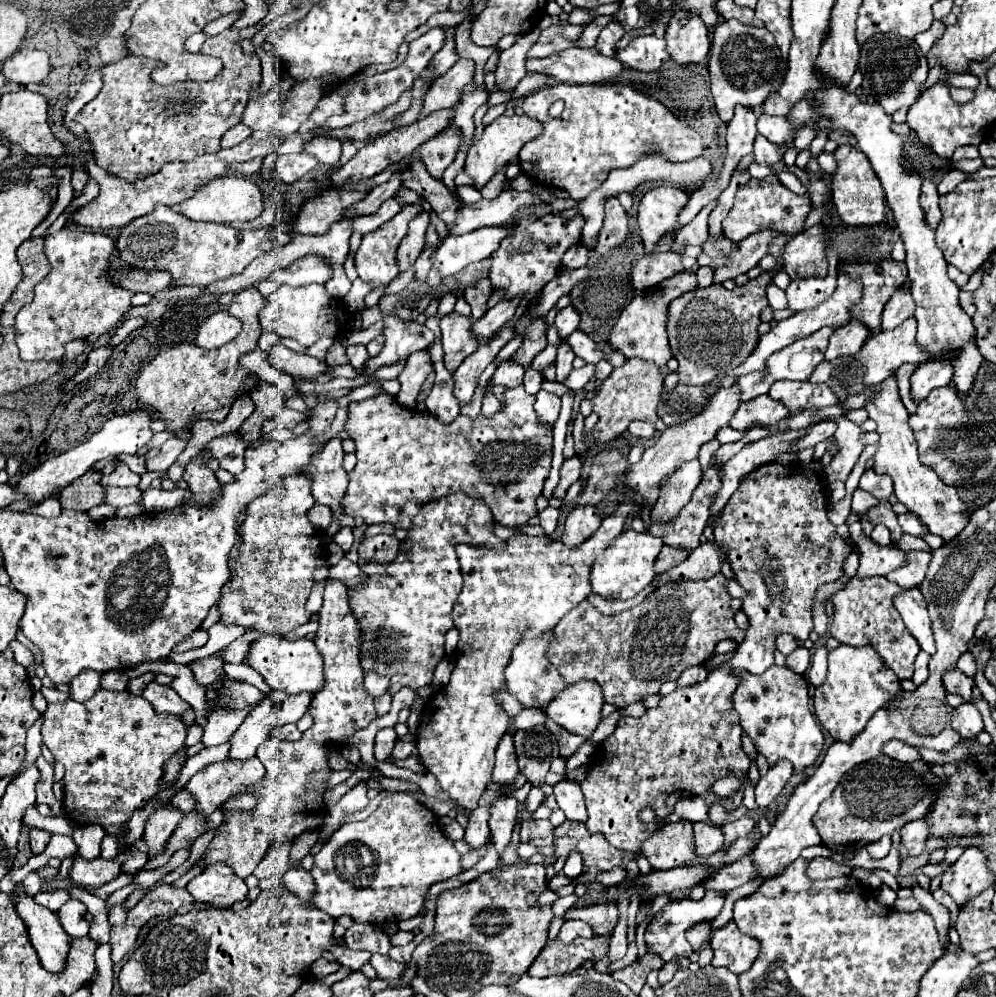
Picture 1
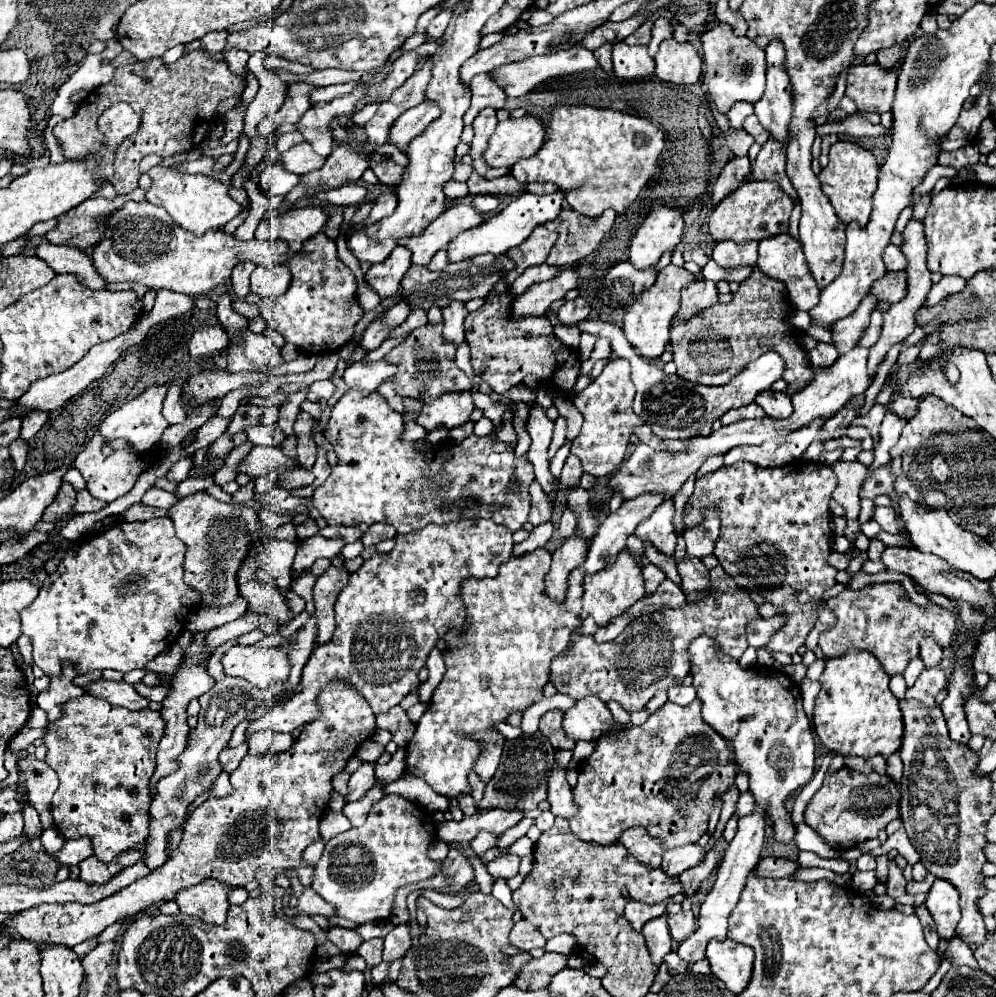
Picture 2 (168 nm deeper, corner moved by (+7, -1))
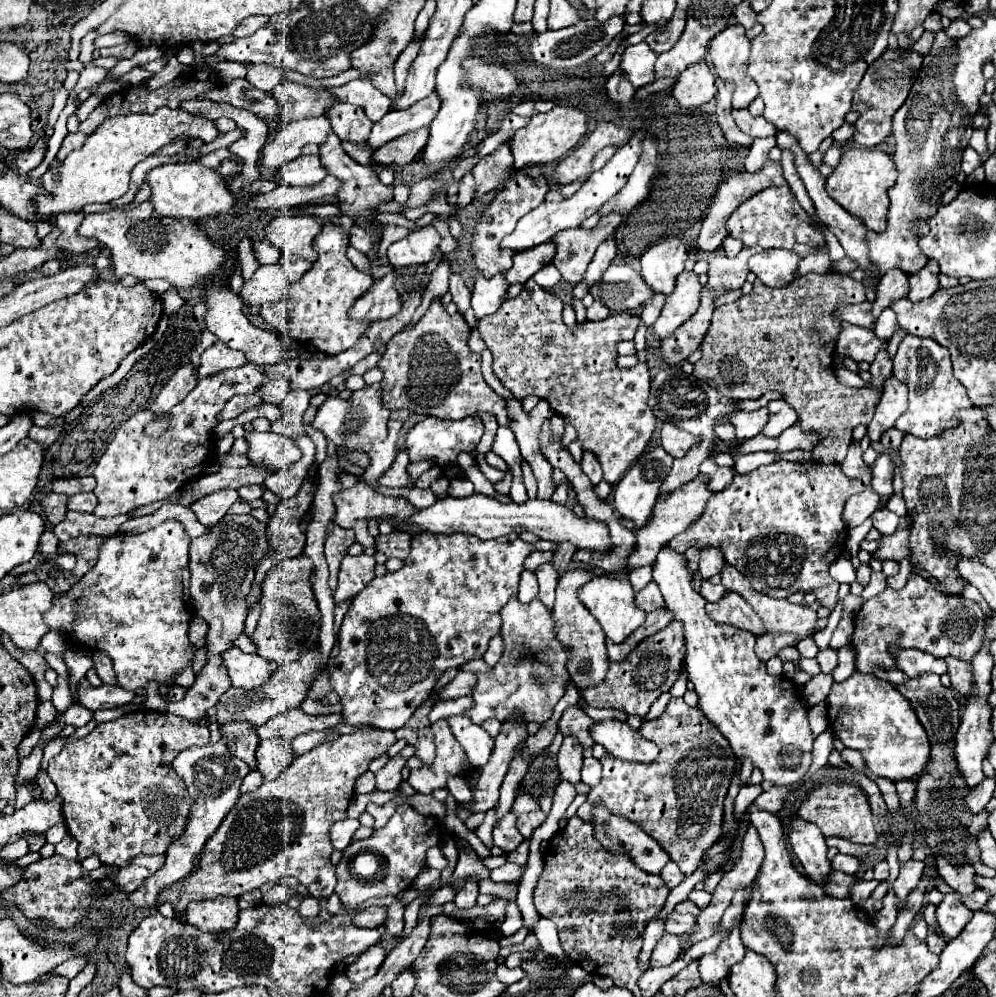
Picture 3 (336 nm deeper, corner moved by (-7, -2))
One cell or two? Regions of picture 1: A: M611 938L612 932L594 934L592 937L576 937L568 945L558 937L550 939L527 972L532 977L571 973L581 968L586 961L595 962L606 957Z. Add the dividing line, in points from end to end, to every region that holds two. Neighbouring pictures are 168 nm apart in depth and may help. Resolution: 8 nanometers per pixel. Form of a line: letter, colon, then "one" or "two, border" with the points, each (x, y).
A: one

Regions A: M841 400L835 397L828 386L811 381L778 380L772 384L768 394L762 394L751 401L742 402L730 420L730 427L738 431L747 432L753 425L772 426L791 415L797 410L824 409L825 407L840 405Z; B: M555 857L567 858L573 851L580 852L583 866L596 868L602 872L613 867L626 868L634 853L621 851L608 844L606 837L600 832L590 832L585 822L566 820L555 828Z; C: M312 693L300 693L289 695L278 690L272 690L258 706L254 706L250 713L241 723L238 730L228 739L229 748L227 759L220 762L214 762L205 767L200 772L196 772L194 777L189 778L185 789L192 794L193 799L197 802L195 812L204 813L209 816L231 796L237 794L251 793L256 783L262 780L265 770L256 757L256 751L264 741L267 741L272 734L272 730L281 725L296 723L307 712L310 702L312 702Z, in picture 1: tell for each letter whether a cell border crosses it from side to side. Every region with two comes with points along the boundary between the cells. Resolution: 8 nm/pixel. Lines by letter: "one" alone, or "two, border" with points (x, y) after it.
A: two, border (766, 394), (769, 394), (775, 400), (779, 400), (791, 411)
B: one
C: two, border (255, 756), (243, 760), (227, 758)

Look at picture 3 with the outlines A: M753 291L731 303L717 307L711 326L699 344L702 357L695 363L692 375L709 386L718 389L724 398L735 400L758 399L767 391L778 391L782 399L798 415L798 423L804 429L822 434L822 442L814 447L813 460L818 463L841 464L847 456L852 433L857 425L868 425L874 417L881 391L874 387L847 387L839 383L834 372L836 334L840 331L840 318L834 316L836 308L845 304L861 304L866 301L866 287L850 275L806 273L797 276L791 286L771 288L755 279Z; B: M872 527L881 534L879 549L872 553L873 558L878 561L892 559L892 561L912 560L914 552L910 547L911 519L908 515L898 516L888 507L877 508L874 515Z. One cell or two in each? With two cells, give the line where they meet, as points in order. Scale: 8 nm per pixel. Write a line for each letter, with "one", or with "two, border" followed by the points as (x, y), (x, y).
A: one
B: two, border (900, 516), (894, 533), (882, 536)

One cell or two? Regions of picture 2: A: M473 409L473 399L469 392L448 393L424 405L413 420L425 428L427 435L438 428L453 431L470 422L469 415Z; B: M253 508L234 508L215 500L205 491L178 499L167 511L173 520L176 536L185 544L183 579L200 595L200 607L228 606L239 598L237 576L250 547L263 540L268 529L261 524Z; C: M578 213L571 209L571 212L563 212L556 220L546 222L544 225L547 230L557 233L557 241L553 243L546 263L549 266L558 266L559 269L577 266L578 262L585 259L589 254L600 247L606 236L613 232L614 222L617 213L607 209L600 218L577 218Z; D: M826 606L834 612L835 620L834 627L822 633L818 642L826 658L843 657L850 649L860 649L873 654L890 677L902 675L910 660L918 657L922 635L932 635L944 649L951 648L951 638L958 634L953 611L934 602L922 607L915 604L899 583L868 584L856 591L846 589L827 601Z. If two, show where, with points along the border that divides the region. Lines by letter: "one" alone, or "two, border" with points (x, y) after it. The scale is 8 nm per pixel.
A: one
B: one
C: one
D: one

